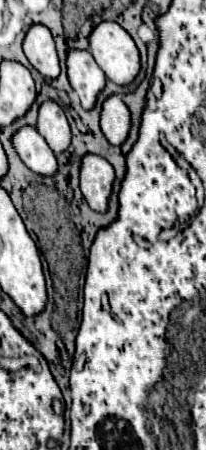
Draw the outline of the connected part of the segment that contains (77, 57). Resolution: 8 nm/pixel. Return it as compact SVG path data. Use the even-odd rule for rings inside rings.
M85 49L67 51L67 77L85 109L93 107L99 91L105 87L107 81L105 73L99 69L93 55Z

